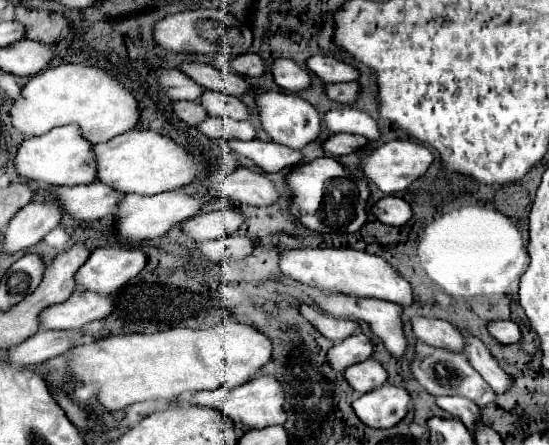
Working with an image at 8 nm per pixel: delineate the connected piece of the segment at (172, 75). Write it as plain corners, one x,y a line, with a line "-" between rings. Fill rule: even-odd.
162,69
158,81
172,101
198,101
202,91
206,91
196,81
190,81
180,69

